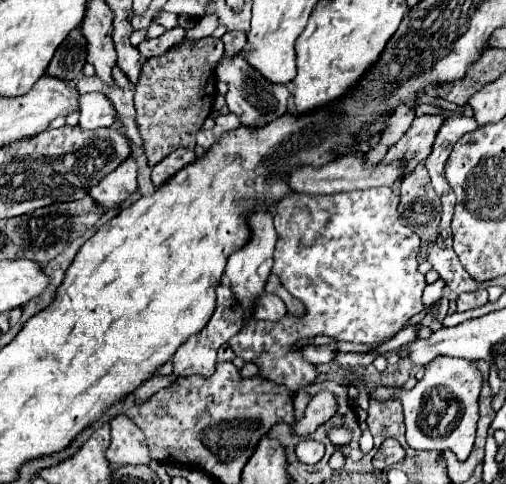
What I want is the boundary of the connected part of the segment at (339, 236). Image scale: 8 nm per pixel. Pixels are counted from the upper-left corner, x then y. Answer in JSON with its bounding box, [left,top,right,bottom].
[228,187,426,397]

